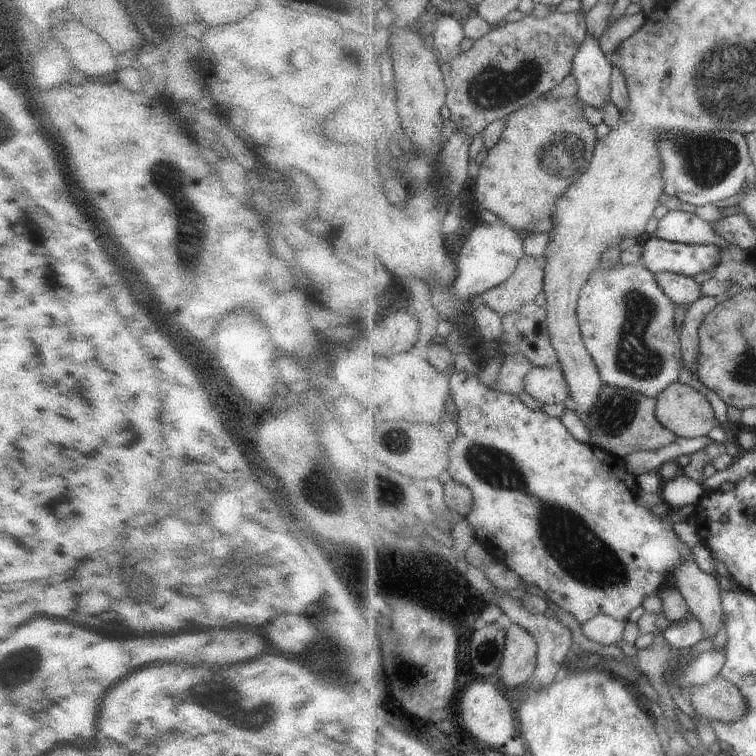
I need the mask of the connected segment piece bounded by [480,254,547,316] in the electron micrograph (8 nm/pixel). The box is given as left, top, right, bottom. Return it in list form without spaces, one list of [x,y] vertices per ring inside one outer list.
[[[524,255],[517,271],[506,282],[487,290],[480,302],[502,316],[520,312],[545,292],[547,258]]]

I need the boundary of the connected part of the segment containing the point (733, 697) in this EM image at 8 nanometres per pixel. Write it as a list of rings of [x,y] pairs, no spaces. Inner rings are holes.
[[[722,675],[704,685],[696,685],[689,691],[696,712],[708,721],[736,723],[748,712],[748,701],[740,687]]]

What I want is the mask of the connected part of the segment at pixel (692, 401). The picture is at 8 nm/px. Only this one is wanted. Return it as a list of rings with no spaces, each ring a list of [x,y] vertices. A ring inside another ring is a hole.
[[[684,382],[674,383],[659,396],[657,415],[679,437],[705,437],[722,426],[710,398]]]

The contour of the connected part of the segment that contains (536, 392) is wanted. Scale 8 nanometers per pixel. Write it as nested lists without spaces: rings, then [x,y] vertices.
[[[561,365],[535,367],[525,380],[526,392],[544,404],[565,403],[573,400],[567,376]]]

